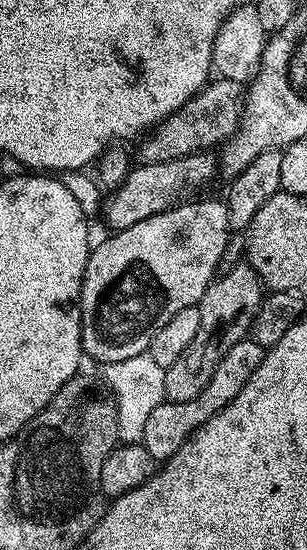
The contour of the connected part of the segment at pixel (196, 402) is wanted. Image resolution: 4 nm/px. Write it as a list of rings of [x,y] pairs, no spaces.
[[[245,338],[242,342],[234,342],[234,346],[230,346],[230,350],[226,350],[226,358],[222,358],[222,362],[218,362],[218,367],[215,368],[210,382],[206,382],[206,387],[196,397],[190,398],[190,402],[169,400],[160,404],[158,410],[154,410],[154,414],[150,414],[150,419],[146,421],[146,430],[142,430],[140,439],[144,448],[150,450],[150,458],[163,462],[169,460],[174,454],[178,454],[178,450],[182,450],[184,443],[203,424],[210,422],[210,418],[214,418],[214,414],[218,414],[218,410],[222,410],[227,404],[234,402],[234,398],[238,398],[238,390],[242,390],[242,386],[246,386],[246,382],[250,382],[250,374],[254,374],[254,370],[258,370],[265,351],[262,346],[258,346],[258,342],[254,342],[250,338]]]

